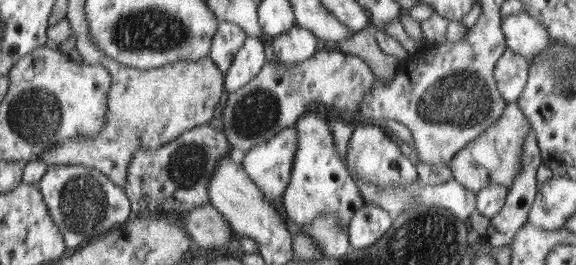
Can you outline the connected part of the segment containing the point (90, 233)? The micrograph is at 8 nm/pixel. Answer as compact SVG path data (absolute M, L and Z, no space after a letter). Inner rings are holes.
M50 165L38 186L48 213L64 235L64 243L68 248L78 249L96 237L117 229L132 217L131 201L126 190L116 186L103 171L96 170L96 167Z

